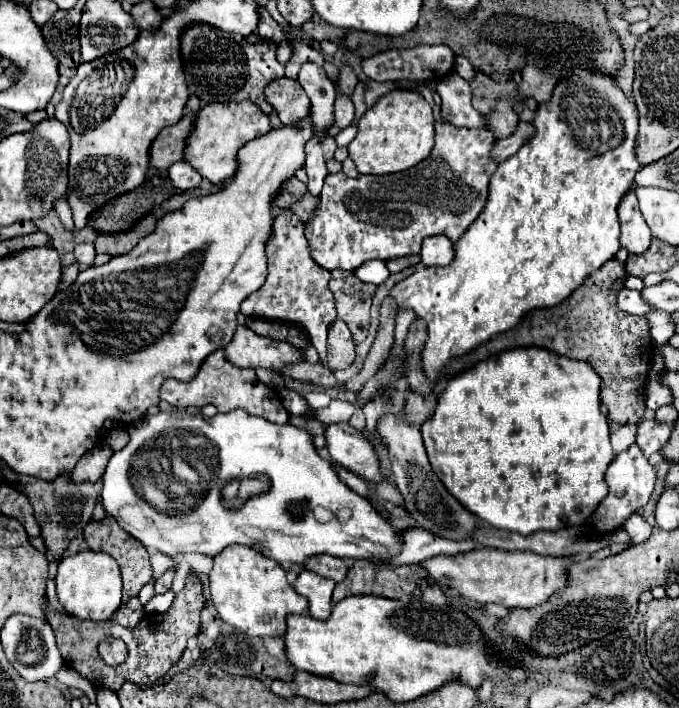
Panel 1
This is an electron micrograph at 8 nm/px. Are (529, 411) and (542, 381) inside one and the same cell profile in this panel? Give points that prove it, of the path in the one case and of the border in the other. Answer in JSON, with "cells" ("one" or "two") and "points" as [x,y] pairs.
{"cells":"one","points":[[534,397]]}

